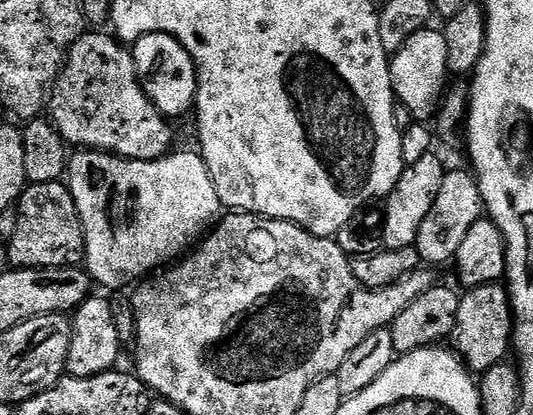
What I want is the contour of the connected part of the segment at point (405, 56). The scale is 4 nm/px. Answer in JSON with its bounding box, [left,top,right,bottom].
[390,28,450,124]

